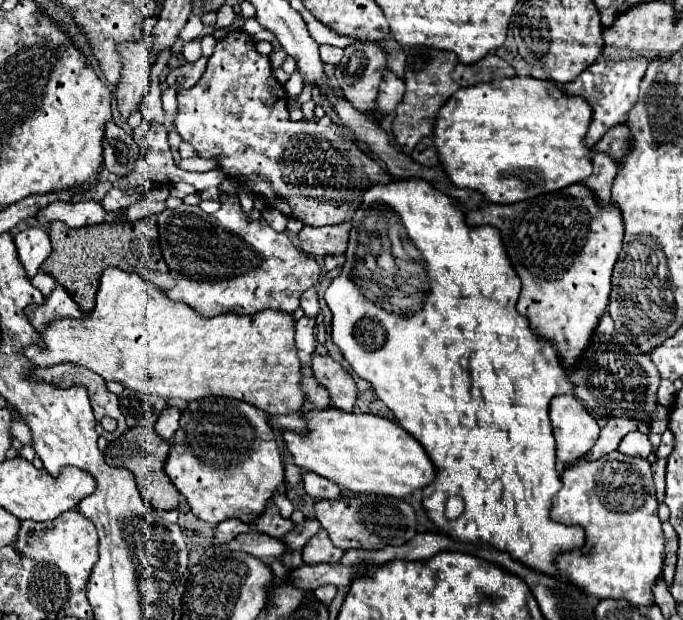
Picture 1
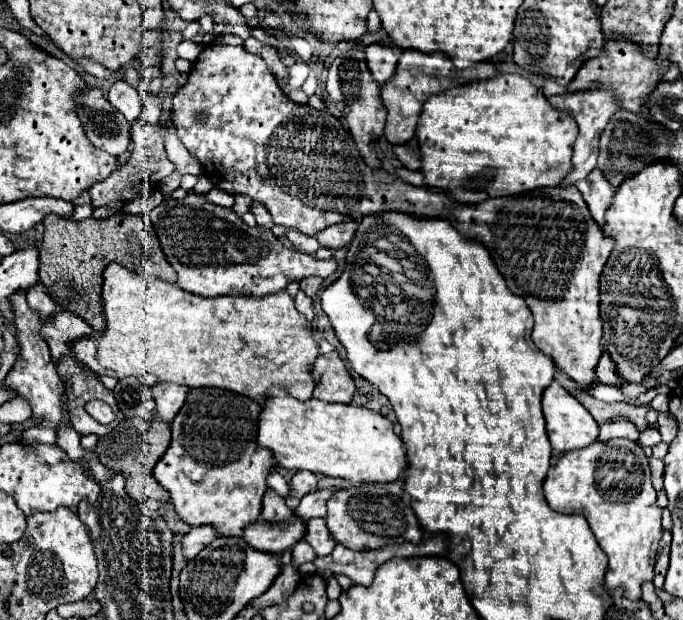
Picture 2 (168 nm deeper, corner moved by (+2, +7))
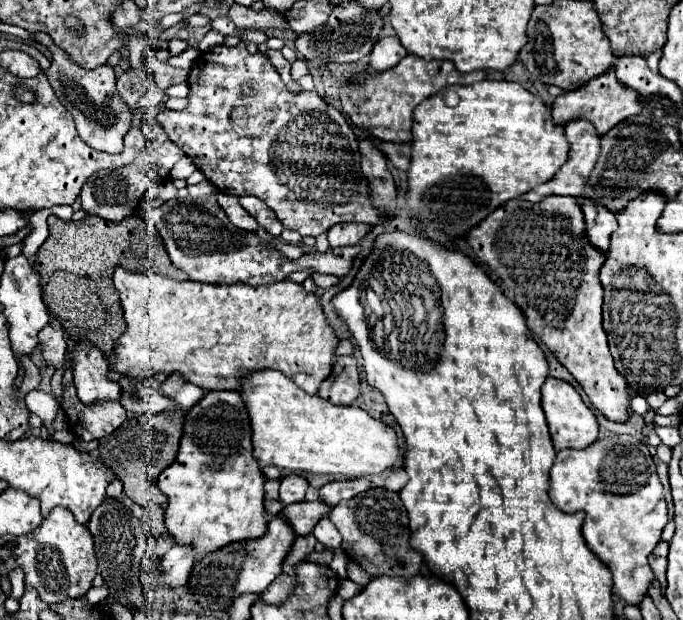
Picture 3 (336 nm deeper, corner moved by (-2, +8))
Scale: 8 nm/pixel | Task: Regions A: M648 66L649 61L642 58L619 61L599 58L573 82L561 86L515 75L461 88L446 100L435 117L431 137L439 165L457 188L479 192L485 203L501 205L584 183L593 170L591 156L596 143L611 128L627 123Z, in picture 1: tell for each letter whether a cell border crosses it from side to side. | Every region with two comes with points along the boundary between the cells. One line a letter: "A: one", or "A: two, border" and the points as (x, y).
A: two, border (560, 86), (565, 95), (580, 96), (591, 108), (591, 119), (583, 143), (593, 152)

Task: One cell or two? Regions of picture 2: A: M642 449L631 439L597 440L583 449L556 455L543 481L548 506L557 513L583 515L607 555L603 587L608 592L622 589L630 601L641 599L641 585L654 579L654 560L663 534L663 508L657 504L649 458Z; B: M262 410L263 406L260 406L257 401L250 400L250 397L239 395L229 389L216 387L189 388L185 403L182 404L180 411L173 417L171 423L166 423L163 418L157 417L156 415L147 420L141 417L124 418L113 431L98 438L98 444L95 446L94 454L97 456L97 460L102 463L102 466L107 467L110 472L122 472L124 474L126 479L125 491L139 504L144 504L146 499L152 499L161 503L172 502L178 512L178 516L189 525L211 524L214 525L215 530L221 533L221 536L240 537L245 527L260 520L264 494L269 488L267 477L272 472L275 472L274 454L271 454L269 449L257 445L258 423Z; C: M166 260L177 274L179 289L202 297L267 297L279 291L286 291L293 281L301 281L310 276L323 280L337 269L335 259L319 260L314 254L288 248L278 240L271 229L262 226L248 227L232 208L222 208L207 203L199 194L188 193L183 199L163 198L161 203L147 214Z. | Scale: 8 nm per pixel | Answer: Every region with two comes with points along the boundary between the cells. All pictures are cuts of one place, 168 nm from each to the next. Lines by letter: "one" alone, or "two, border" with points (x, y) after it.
A: one
B: two, border (170, 423), (169, 444), (155, 463), (152, 472), (154, 479), (169, 495), (169, 501)
C: one

